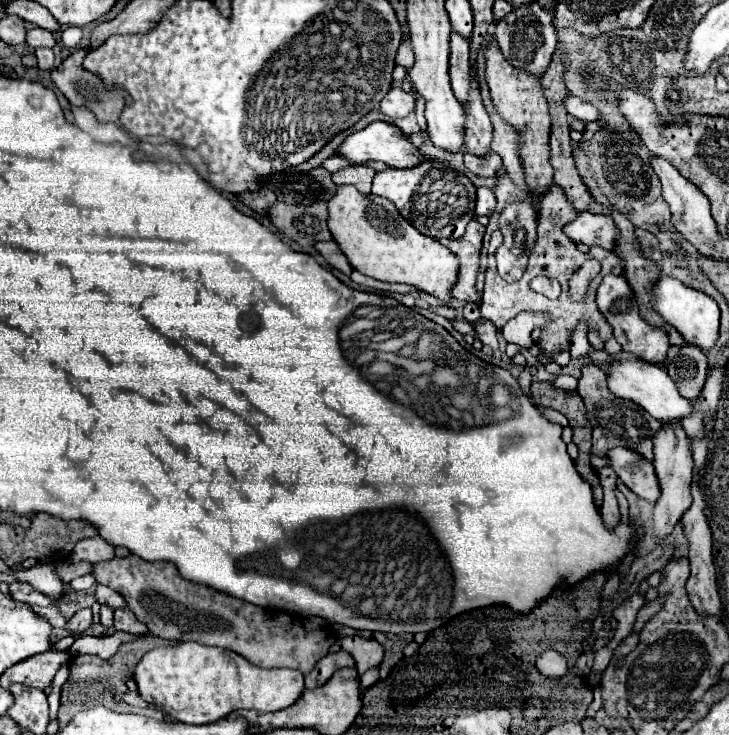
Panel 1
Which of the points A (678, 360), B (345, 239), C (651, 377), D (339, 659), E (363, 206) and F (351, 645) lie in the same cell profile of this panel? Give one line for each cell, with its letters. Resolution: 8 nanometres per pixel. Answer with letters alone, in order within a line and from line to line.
A
B E
C
D
F

